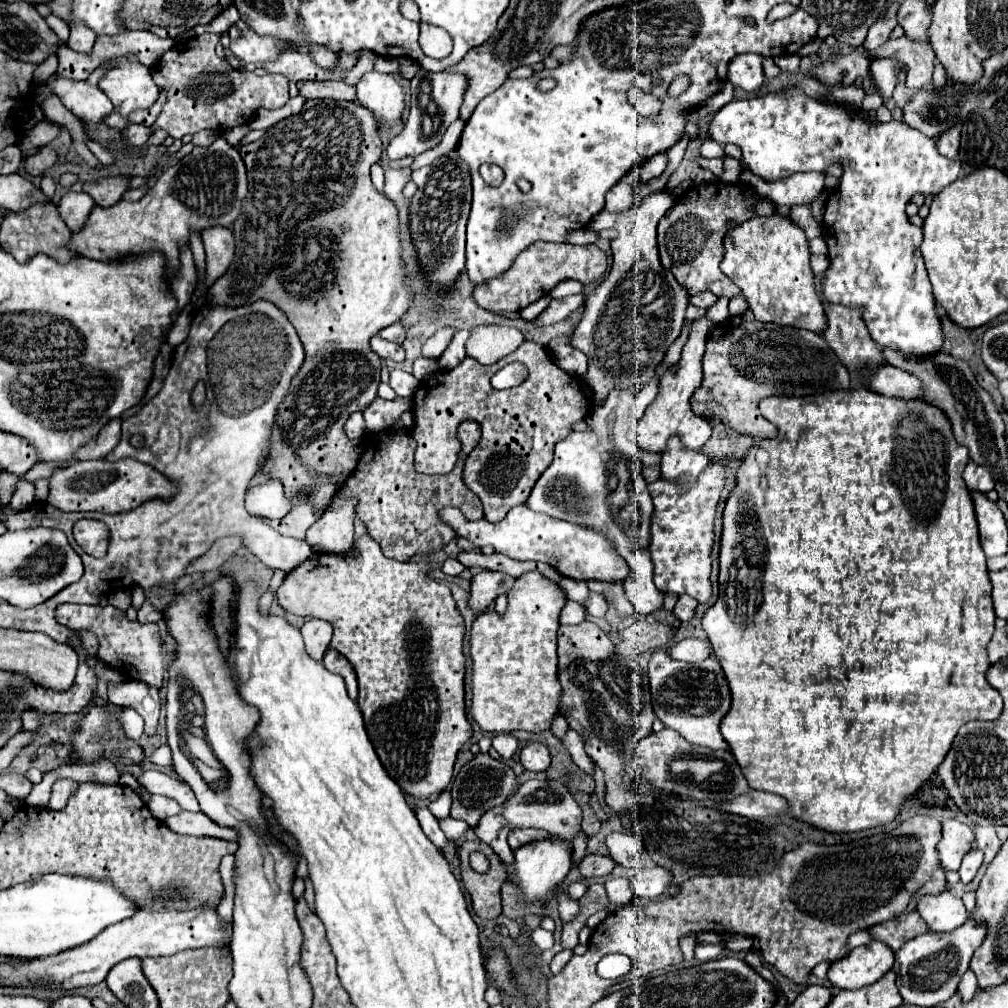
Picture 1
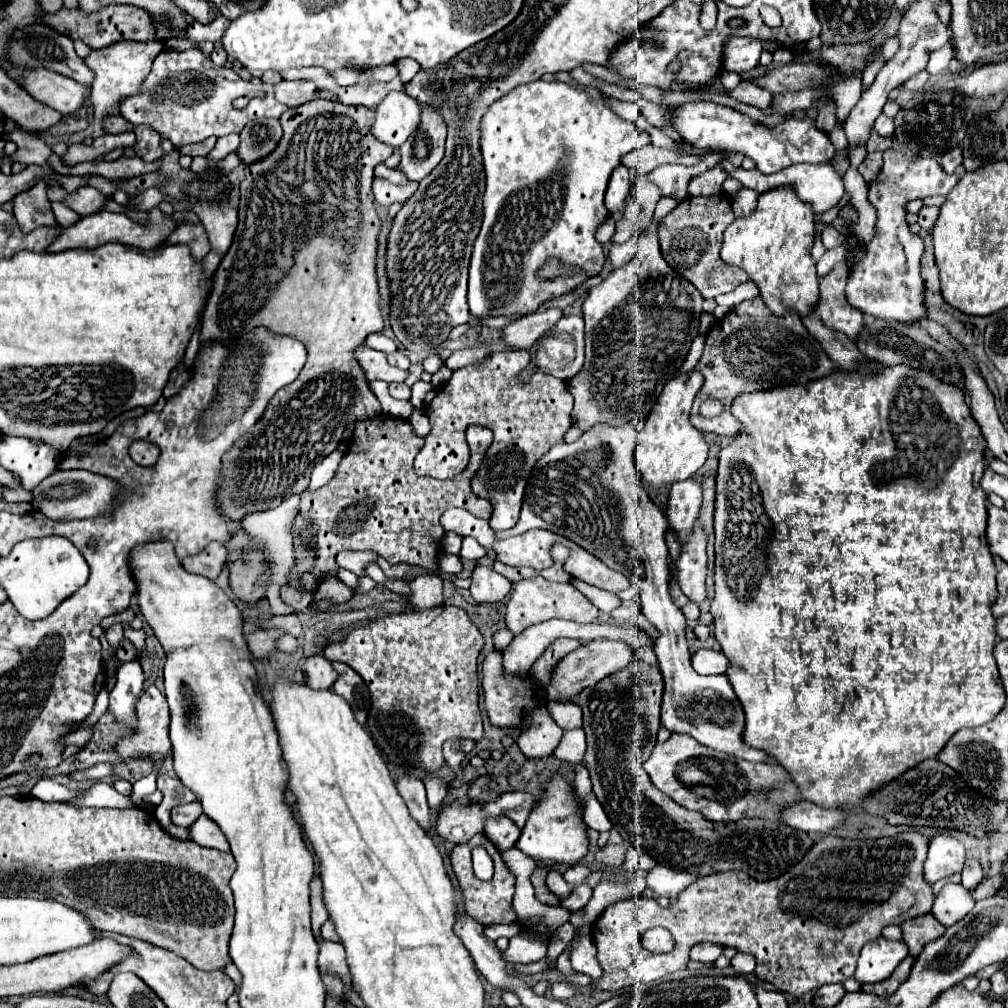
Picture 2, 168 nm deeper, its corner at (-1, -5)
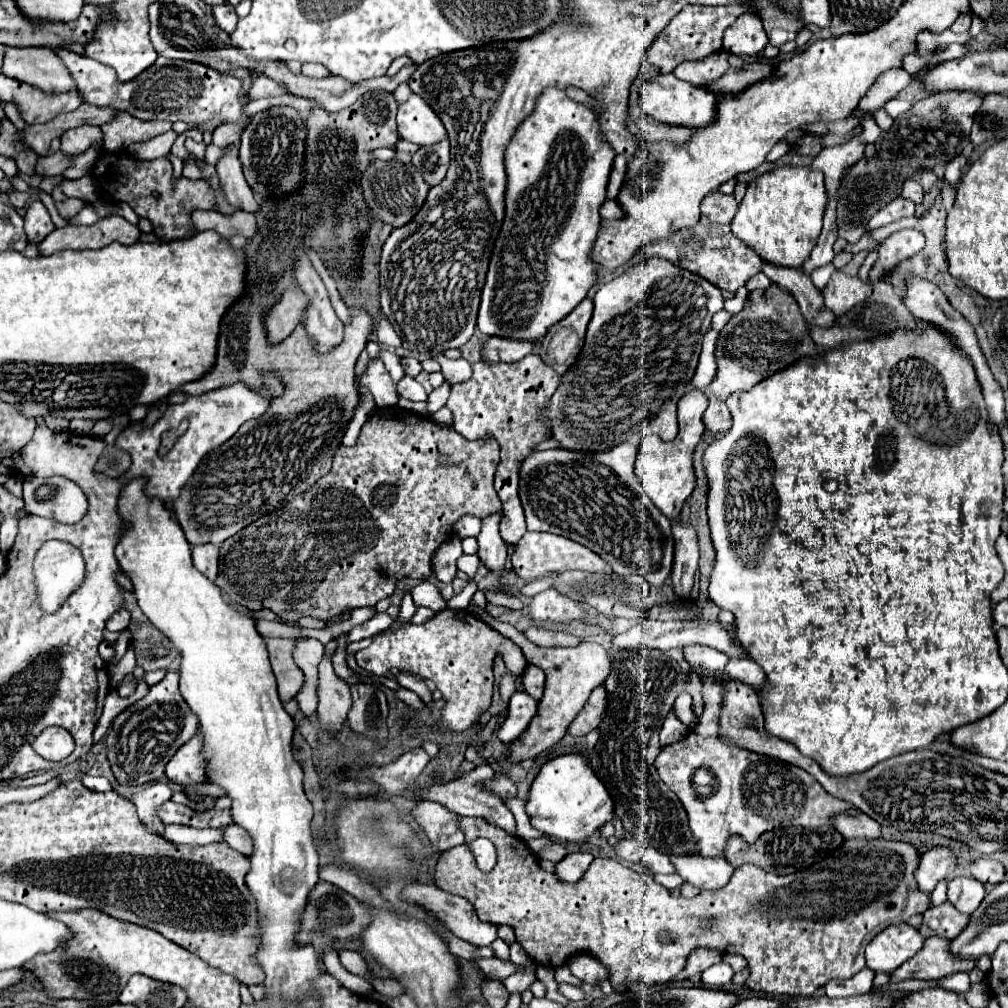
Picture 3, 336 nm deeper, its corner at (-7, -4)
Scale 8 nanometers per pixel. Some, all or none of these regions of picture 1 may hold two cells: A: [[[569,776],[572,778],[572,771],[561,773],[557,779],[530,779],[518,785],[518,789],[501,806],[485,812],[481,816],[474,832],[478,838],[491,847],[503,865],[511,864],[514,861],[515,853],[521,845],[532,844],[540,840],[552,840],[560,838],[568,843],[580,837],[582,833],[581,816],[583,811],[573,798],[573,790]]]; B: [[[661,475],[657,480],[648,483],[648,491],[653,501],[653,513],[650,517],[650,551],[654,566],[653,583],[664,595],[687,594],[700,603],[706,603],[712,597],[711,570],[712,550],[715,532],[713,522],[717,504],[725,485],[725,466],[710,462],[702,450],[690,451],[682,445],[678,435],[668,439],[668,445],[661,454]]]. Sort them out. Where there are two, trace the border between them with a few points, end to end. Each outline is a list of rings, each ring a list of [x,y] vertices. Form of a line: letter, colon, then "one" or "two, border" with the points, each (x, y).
A: two, border (553, 837), (541, 828), (521, 827), (513, 829), (507, 836), (507, 843), (513, 851)
B: two, border (710, 463), (695, 478), (668, 480), (664, 476), (660, 476)

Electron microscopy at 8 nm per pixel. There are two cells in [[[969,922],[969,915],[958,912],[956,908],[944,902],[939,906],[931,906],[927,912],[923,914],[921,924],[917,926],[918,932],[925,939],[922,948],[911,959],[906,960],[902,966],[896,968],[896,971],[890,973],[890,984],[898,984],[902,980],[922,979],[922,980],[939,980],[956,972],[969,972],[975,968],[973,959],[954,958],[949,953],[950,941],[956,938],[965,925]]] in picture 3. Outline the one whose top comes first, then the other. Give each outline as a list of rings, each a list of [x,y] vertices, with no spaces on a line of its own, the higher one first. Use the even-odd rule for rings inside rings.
[[[947,901],[939,906],[932,905],[928,908],[917,929],[924,939],[930,938],[930,936],[938,936],[941,939],[952,941],[962,932],[968,922],[969,915],[958,912]]]
[[[938,936],[926,938],[915,956],[890,973],[890,984],[898,984],[909,978],[939,980],[950,974],[969,972],[975,968],[973,959],[954,958],[949,953],[949,945],[948,939]]]

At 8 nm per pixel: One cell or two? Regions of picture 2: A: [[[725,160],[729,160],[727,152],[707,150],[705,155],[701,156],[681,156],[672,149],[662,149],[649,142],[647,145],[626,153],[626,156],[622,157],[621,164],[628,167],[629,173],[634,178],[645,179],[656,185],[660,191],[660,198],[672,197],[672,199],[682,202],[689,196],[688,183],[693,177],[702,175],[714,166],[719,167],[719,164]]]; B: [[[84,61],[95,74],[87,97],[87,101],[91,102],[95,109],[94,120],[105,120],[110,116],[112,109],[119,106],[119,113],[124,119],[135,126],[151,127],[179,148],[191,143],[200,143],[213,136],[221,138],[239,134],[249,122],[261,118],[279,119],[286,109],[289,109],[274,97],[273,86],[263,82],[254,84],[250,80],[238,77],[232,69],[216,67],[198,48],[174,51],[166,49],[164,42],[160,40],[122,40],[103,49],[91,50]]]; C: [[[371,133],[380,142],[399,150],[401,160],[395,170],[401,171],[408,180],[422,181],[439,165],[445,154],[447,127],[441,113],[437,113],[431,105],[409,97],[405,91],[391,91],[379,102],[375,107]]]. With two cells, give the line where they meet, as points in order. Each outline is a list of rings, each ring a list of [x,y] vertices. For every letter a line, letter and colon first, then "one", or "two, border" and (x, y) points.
A: two, border (701, 156), (690, 165), (685, 163), (659, 164), (644, 178)
B: two, border (164, 47), (153, 59), (140, 91), (125, 97), (119, 105)
C: two, border (421, 104), (420, 122), (417, 128), (398, 149)

